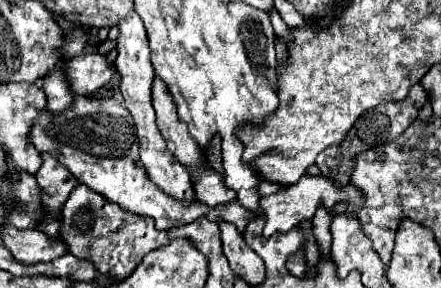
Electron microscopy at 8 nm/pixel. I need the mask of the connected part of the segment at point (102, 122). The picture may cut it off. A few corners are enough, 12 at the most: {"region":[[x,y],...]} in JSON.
{"region":[[77,97],[29,137],[79,183],[159,231],[203,215],[255,217],[237,201],[185,207],[147,177],[131,113]]}

